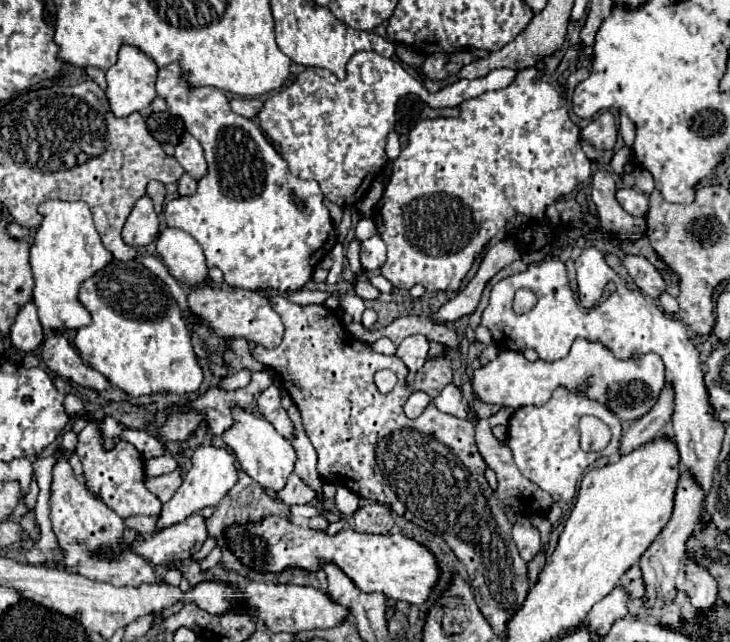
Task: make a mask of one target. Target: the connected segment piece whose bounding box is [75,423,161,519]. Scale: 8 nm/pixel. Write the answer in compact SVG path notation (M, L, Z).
M89 423L79 433L79 445L75 449L83 463L85 483L91 493L95 493L107 507L111 507L119 517L127 519L131 515L153 515L161 513L161 501L147 491L145 473L143 473L143 457L141 453L127 441L117 441L113 449L105 449L103 433L97 423Z

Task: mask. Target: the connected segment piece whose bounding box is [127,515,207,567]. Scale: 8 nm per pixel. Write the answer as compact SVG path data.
M191 515L181 523L137 537L133 543L127 543L127 549L153 565L171 567L175 561L189 559L197 553L205 539L205 519L201 515Z

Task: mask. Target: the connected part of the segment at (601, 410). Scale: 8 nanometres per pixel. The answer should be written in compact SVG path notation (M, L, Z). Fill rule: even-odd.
M557 387L553 397L541 407L521 407L509 419L507 429L507 445L513 451L513 459L517 469L543 491L547 491L553 501L571 501L577 493L577 483L583 477L585 469L593 465L599 457L609 457L619 449L621 439L621 419L603 403L593 401L583 395L583 389L569 391L565 387ZM583 415L595 415L609 425L613 431L611 445L599 453L585 453L579 447L579 419Z

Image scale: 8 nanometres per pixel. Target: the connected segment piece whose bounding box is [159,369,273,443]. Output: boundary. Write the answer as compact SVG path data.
M263 369L263 371L253 373L253 379L251 379L251 383L249 383L245 389L237 389L237 391L233 391L233 393L223 393L223 391L219 391L217 387L211 387L211 389L207 389L207 393L199 395L195 401L189 401L187 405L171 407L169 427L159 427L161 437L163 437L165 441L177 441L177 443L179 443L179 441L187 441L201 425L205 425L205 421L209 423L209 429L211 429L215 435L221 435L225 429L231 427L231 421L233 421L231 409L233 409L235 405L239 405L239 407L251 411L253 395L255 395L257 391L267 389L271 383L273 383L273 371L271 371L271 369Z

